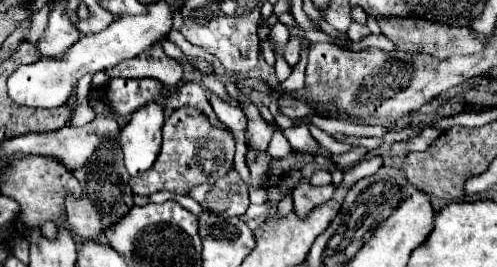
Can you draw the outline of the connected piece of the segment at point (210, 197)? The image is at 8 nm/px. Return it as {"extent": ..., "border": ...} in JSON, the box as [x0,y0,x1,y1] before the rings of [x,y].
{"extent":[190,168,248,218],"border":[[[234,168],[216,184],[200,184],[190,194],[208,214],[224,218],[242,216],[248,210],[248,186]]]}

